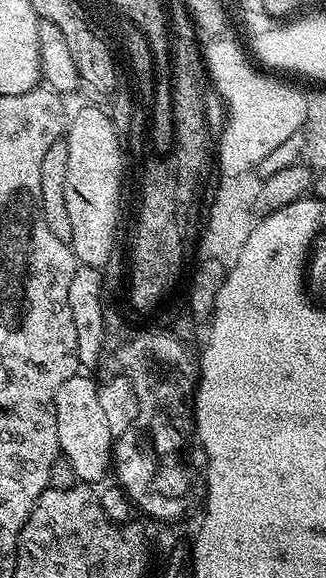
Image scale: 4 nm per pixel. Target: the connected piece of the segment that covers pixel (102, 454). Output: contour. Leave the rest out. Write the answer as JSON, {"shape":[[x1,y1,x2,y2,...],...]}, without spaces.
{"shape":[[79,374,68,378,60,390,56,390,56,430,58,431,58,447,61,455,72,462,72,470,76,470,79,481,91,486,97,485,97,480,102,480,106,476,106,471,112,468,112,441,109,438,109,418,103,406,100,406,100,394,98,385,93,379,90,380]]}

